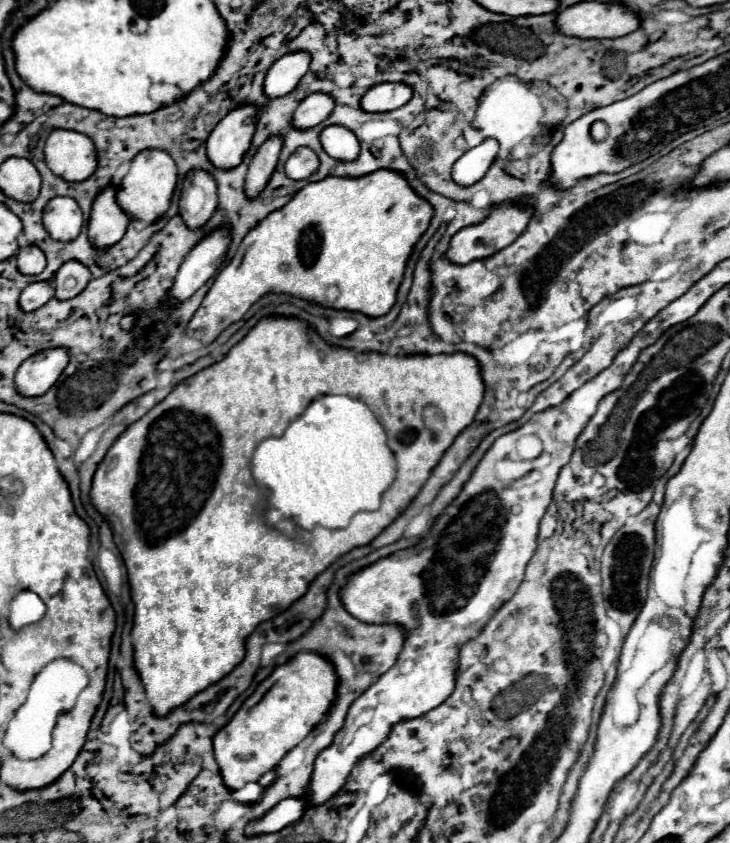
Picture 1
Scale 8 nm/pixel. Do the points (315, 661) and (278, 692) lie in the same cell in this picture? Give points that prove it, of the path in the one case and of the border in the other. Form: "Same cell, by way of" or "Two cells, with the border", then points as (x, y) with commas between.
Same cell, by way of (302, 683)

